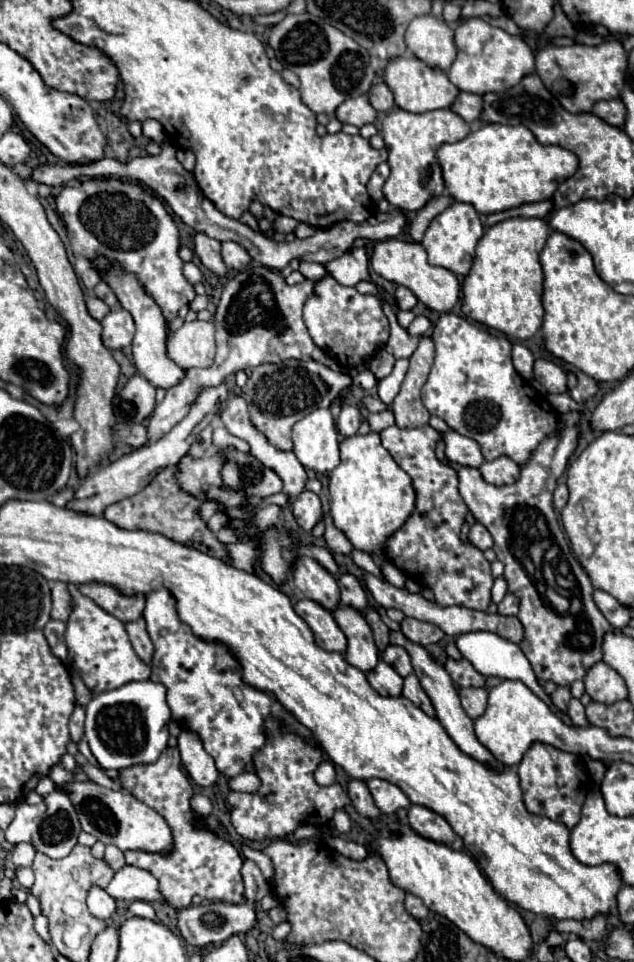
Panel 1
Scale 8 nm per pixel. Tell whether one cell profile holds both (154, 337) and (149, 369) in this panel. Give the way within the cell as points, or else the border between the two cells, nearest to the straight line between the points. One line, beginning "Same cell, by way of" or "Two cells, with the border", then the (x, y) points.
Same cell, by way of (160, 355)

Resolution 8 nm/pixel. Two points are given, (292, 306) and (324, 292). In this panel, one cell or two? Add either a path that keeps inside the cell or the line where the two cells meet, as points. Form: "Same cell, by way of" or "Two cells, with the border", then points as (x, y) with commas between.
Two cells, with the border (316, 282), (311, 298), (304, 303), (302, 317), (307, 325), (312, 341), (327, 356), (333, 358), (341, 366), (342, 370)

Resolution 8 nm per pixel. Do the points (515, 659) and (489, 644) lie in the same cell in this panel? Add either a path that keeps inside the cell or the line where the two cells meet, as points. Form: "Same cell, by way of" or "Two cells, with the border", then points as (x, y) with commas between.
Same cell, by way of (514, 664)

